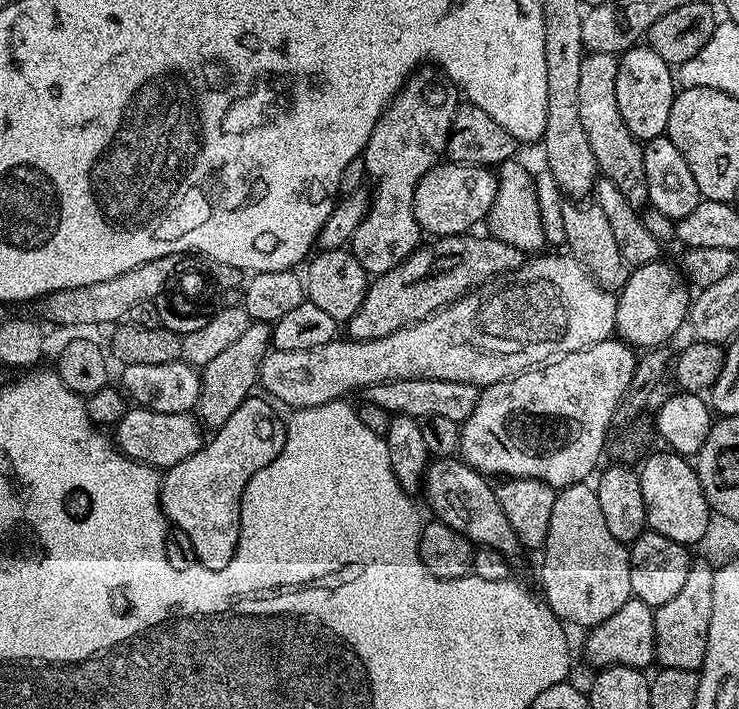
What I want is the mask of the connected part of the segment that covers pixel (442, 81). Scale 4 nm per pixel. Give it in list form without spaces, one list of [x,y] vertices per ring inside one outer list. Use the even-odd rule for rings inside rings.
[[[424,66],[412,73],[408,83],[392,98],[378,118],[362,153],[366,172],[372,180],[376,179],[376,189],[371,189],[368,213],[362,218],[362,222],[358,222],[358,230],[354,230],[350,241],[350,251],[356,255],[358,262],[362,262],[369,274],[389,272],[393,266],[421,247],[422,229],[414,214],[414,194],[420,179],[433,166],[441,163],[442,157],[447,153],[452,119],[461,103],[461,93],[451,79],[446,78],[439,67]]]

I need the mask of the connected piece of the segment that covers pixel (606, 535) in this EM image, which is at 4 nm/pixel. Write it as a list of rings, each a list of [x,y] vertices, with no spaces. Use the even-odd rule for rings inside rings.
[[[591,483],[571,484],[559,489],[542,549],[544,561],[540,564],[544,603],[568,626],[577,624],[583,630],[591,630],[606,622],[614,610],[622,610],[624,603],[633,599],[629,551],[629,545],[618,542],[618,538],[610,534],[598,494]]]

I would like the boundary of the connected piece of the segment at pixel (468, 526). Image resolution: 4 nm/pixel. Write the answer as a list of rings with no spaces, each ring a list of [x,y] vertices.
[[[436,458],[429,463],[424,474],[422,492],[428,495],[431,515],[435,519],[458,530],[458,534],[472,541],[473,545],[492,547],[507,558],[512,558],[516,551],[521,551],[522,545],[510,522],[506,522],[506,514],[502,514],[495,487],[488,483],[490,480],[485,473],[465,464],[463,459]]]

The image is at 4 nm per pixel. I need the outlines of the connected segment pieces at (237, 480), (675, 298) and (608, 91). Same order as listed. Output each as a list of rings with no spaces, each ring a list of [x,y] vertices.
[[[249,394],[223,426],[205,439],[199,450],[178,462],[178,466],[167,469],[160,481],[160,509],[167,523],[190,538],[197,565],[206,570],[230,566],[240,537],[240,500],[246,486],[286,446],[285,417],[276,413],[277,405],[271,399],[256,395]]]
[[[661,258],[649,264],[635,265],[628,273],[628,280],[616,296],[616,331],[615,335],[629,346],[640,350],[656,350],[679,330],[685,327],[690,316],[690,291],[681,269],[672,264],[667,264],[667,259]]]
[[[588,52],[585,55],[582,74],[578,78],[578,114],[582,114],[582,126],[590,141],[590,150],[594,150],[599,175],[614,182],[614,186],[622,190],[622,198],[626,198],[628,205],[640,210],[648,204],[644,144],[632,137],[626,122],[622,122],[622,114],[618,114],[616,62],[617,57],[611,52]]]

